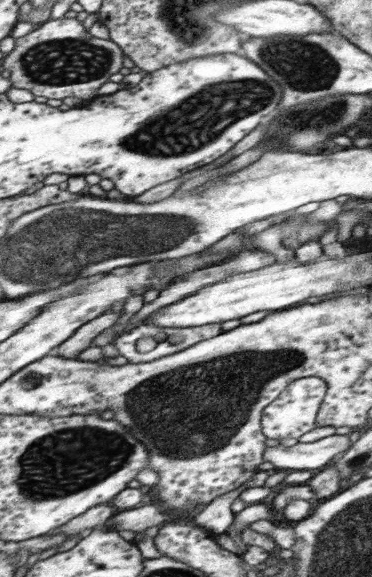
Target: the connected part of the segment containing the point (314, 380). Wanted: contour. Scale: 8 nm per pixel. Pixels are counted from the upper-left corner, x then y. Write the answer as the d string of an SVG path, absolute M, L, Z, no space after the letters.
M315 376L298 378L288 383L278 396L264 407L262 421L260 421L262 434L274 441L286 437L298 439L306 431L314 429L317 426L317 412L320 411L327 387L325 381Z

